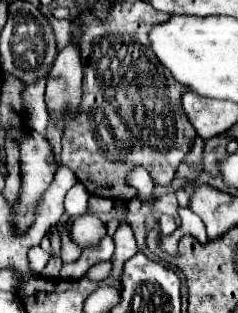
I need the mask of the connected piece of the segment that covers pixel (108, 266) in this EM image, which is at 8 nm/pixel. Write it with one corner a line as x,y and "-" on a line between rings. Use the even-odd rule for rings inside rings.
106,260
106,262
100,262
100,264
94,264
84,276
90,278
90,280
104,280
108,276
108,272
112,270
112,262

